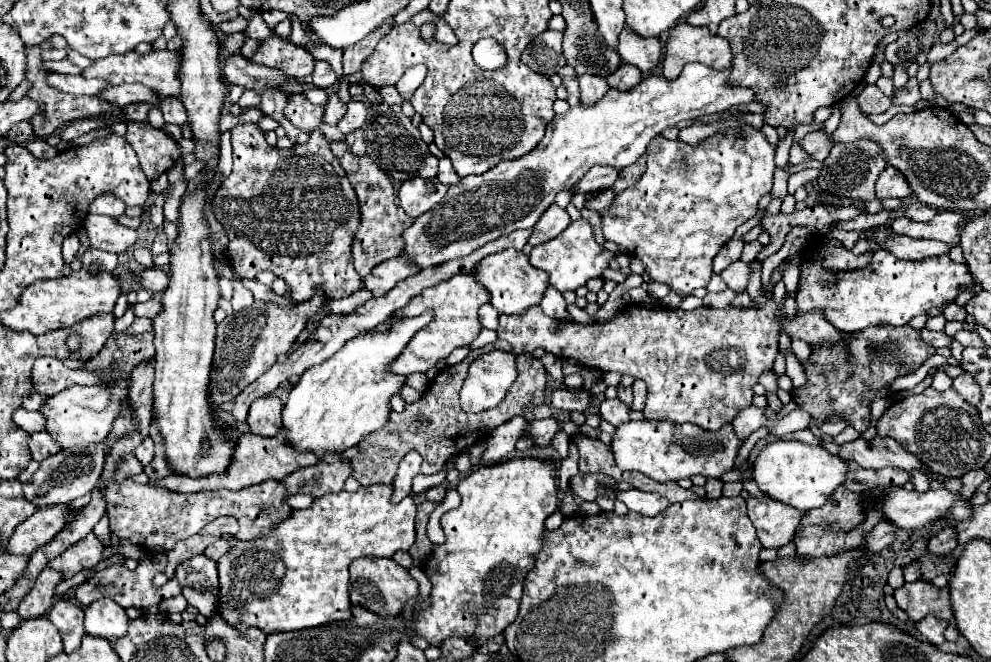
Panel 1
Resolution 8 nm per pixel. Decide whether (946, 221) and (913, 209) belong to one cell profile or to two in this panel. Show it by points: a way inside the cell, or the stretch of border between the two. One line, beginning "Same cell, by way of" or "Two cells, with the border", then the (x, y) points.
Two cells, with the border (904, 215), (918, 222), (927, 222), (928, 220), (931, 220), (939, 211)

